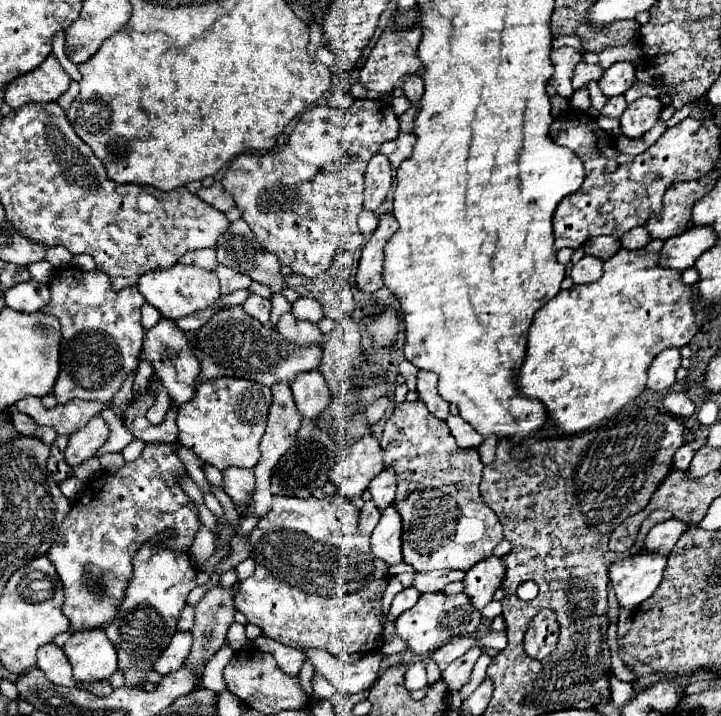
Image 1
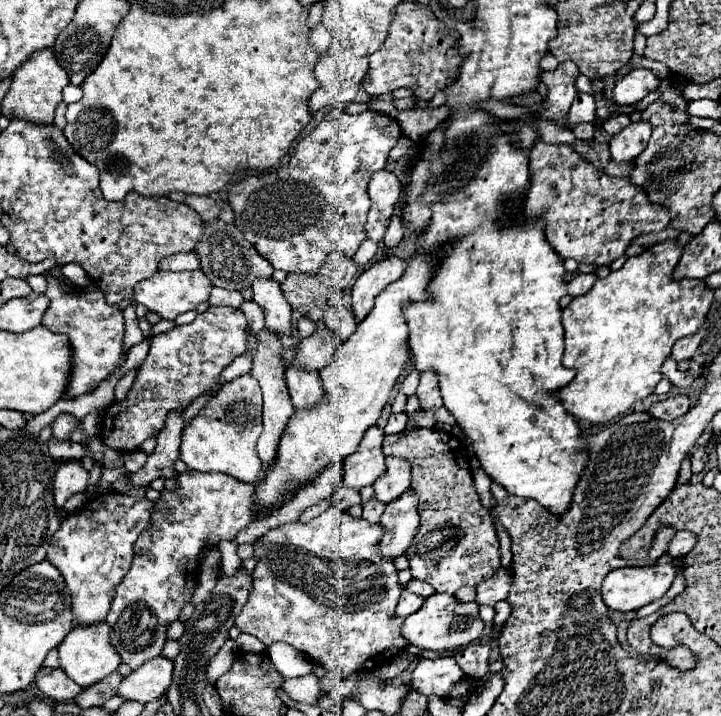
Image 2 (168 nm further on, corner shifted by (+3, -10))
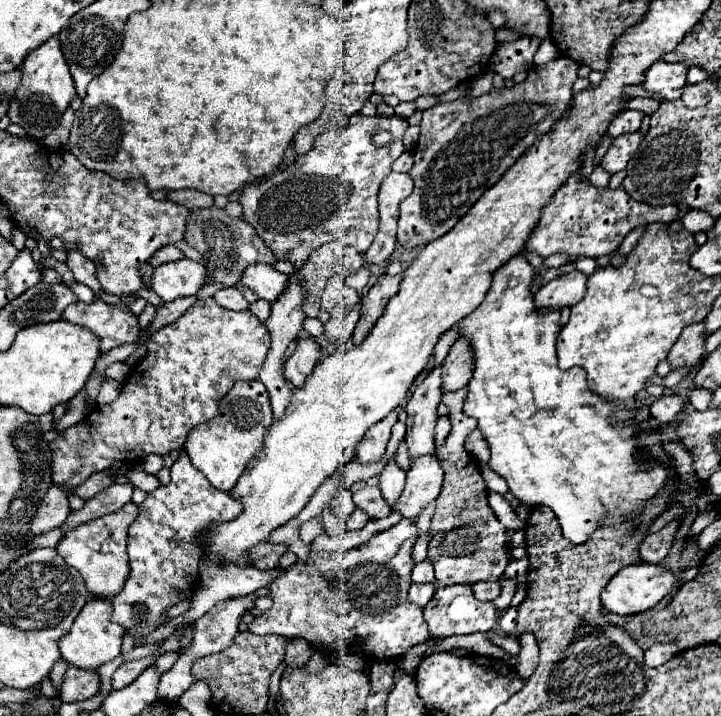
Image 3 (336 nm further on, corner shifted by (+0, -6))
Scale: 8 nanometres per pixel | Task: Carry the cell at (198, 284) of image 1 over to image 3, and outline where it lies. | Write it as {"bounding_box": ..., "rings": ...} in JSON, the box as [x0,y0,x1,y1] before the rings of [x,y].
{"bounding_box":[153,258,205,302],"rings":[[[189,258],[167,262],[155,268],[153,292],[163,302],[173,302],[181,296],[193,296],[199,292],[205,280],[205,266]]]}

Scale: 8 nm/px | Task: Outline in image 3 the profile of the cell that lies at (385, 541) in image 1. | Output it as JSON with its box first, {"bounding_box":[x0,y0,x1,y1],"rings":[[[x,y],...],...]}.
{"bounding_box":[393,454,445,518],"rings":[[[435,454],[413,460],[411,470],[407,472],[405,490],[393,510],[401,512],[405,518],[417,518],[419,512],[439,496],[443,476],[445,472],[441,472],[441,464]]]}

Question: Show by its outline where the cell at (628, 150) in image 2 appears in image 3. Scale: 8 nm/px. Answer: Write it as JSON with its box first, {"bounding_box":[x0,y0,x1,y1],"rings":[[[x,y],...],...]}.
{"bounding_box":[601,132,643,174],"rings":[[[631,132],[631,134],[621,134],[617,138],[613,138],[607,154],[603,156],[601,160],[601,166],[605,172],[609,174],[615,174],[615,172],[621,172],[625,170],[627,162],[633,158],[635,150],[639,148],[643,140],[643,134],[641,132]]]}

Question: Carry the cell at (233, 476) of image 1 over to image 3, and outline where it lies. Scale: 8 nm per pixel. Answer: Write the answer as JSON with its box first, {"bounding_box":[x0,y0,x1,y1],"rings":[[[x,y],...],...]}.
{"bounding_box":[111,450,241,642],"rings":[[[185,450],[171,468],[171,482],[149,492],[139,506],[137,520],[129,528],[129,566],[131,574],[113,602],[111,620],[135,634],[135,642],[159,628],[163,612],[193,594],[197,584],[197,568],[201,558],[201,530],[213,522],[233,520],[241,512],[241,504],[227,492],[221,492],[193,468]]]}

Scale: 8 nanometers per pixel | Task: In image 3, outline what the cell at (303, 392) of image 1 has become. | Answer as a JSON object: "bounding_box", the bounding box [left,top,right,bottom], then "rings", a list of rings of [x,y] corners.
{"bounding_box":[285,336,321,388],"rings":[[[311,336],[297,338],[297,348],[285,364],[285,378],[289,378],[295,388],[301,388],[309,372],[313,372],[313,368],[317,366],[319,358],[321,358],[321,346]]]}

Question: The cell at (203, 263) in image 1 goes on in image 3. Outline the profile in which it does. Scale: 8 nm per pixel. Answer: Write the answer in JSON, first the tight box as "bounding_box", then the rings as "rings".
{"bounding_box":[149,246,185,268],"rings":[[[163,246],[149,258],[149,264],[153,268],[157,268],[157,266],[161,266],[165,262],[173,262],[173,260],[181,260],[181,258],[185,258],[185,254],[181,250],[177,250],[175,246]]]}

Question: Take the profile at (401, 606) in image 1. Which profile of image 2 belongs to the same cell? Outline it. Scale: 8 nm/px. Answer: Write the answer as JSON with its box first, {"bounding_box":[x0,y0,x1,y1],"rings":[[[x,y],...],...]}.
{"bounding_box":[396,590,424,620],"rings":[[[402,590],[400,602],[398,602],[398,606],[396,606],[396,618],[398,618],[398,620],[406,618],[408,614],[416,612],[422,604],[424,604],[424,598],[420,598],[420,596],[416,596],[416,594],[408,592],[408,590]]]}

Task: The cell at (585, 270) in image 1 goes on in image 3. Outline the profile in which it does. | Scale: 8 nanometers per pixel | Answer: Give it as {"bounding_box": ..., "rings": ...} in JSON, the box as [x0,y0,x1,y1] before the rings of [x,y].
{"bounding_box":[535,272,587,310],"rings":[[[569,272],[563,276],[553,278],[547,286],[541,286],[535,294],[537,308],[543,310],[561,310],[567,304],[573,306],[585,296],[587,276],[583,272]]]}

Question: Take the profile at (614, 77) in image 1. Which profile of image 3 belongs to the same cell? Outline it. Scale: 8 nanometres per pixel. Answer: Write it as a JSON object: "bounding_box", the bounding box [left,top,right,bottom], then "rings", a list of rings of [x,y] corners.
{"bounding_box":[643,60,689,100],"rings":[[[657,60],[645,74],[643,88],[649,92],[659,92],[667,100],[679,100],[683,96],[683,88],[687,86],[689,66],[671,64],[665,60]]]}

